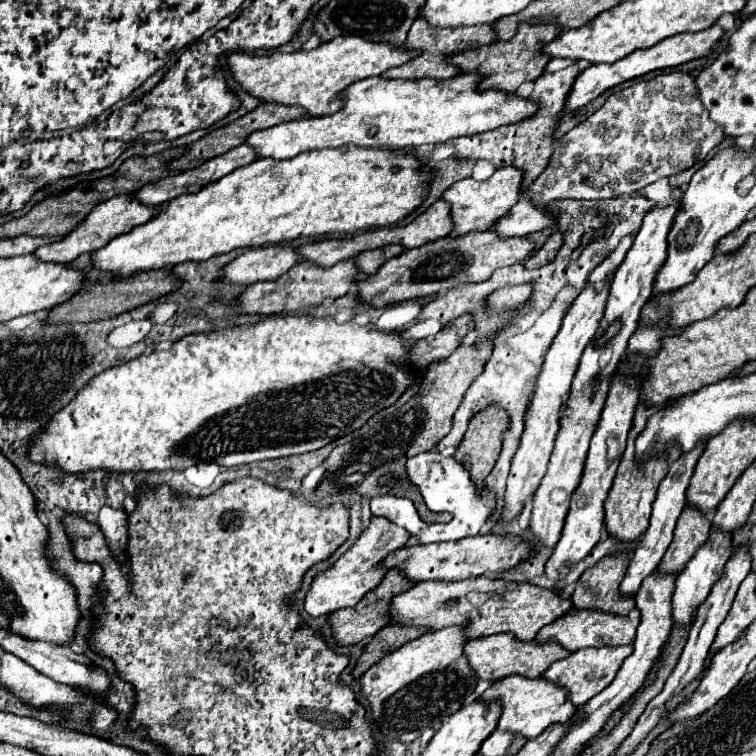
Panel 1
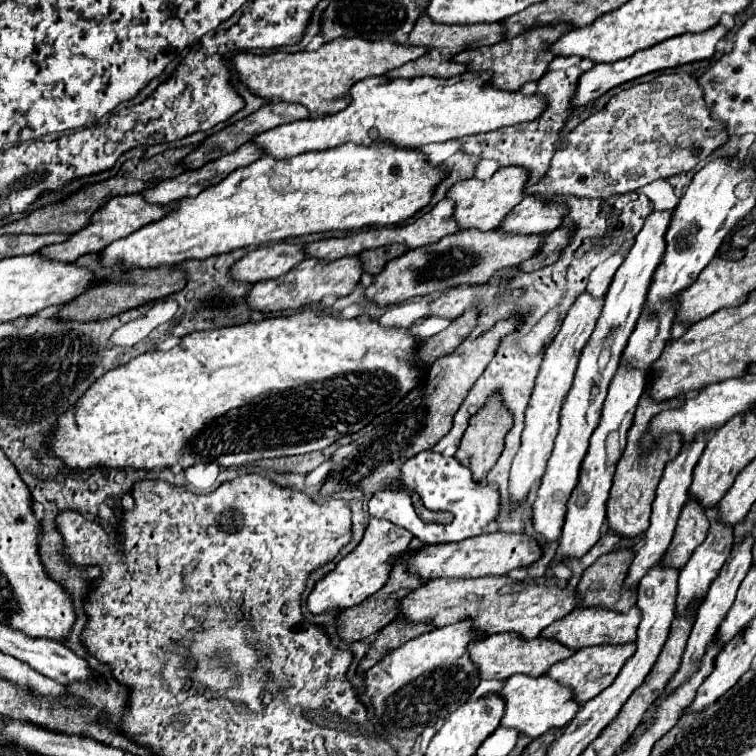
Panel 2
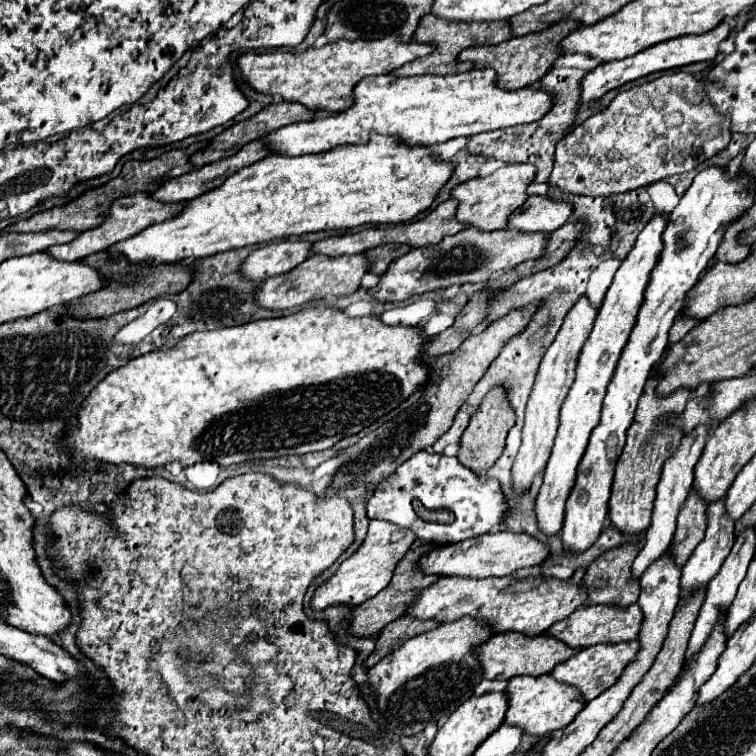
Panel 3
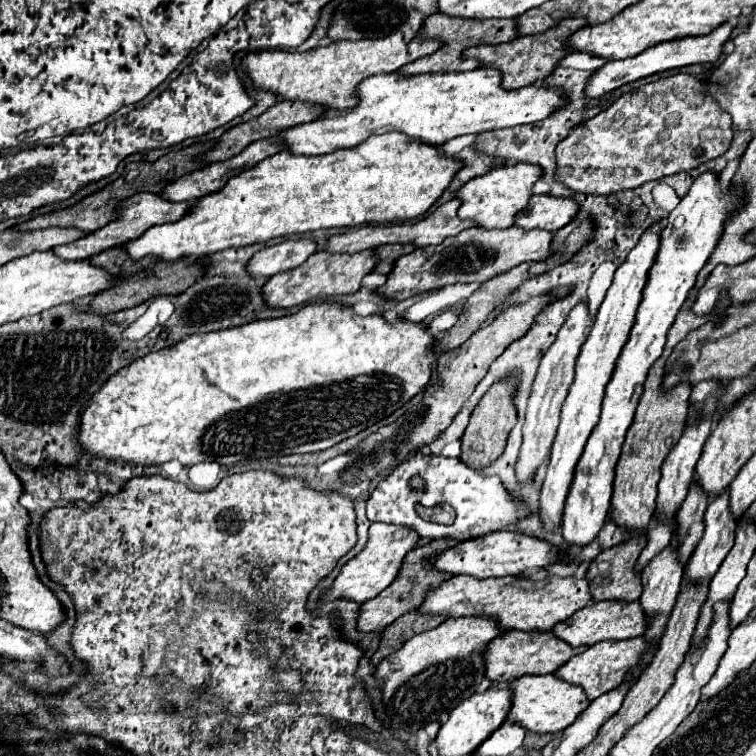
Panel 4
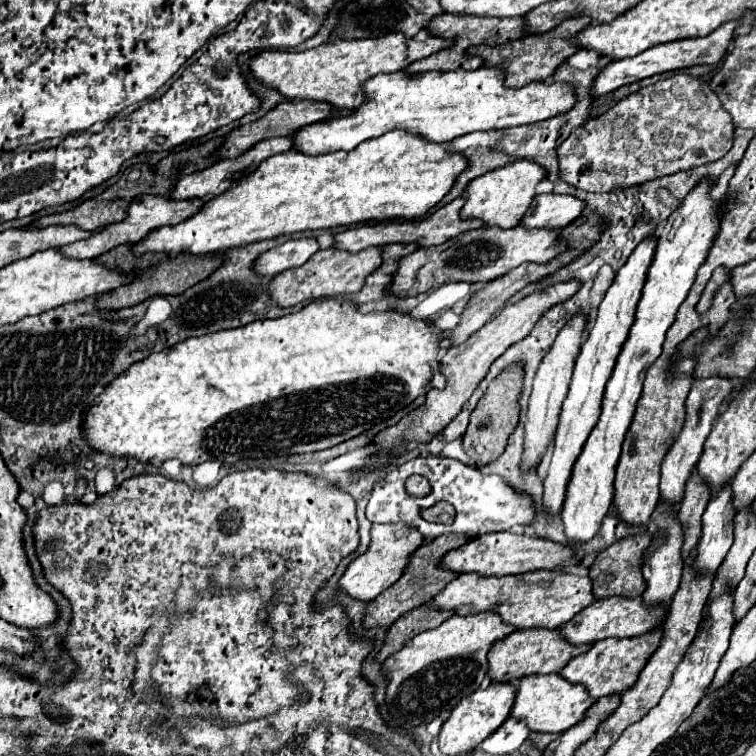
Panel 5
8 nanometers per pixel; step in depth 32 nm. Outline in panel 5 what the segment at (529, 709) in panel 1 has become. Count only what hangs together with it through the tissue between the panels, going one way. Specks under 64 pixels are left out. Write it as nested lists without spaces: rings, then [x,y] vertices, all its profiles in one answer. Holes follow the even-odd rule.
[[[558,674],[546,676],[524,676],[516,684],[516,698],[510,716],[528,724],[532,732],[564,732],[566,728],[574,726],[586,710],[594,704],[582,684],[570,684]]]

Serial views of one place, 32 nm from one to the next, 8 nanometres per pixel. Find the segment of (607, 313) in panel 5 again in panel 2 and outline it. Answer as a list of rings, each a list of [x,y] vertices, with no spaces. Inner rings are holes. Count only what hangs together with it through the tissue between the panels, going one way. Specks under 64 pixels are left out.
[[[654,210],[652,214],[648,214],[640,234],[634,240],[634,246],[630,248],[622,266],[614,274],[614,280],[606,292],[604,312],[596,324],[592,340],[588,340],[588,346],[584,346],[584,352],[580,356],[580,364],[578,364],[572,388],[570,388],[568,398],[566,398],[562,412],[560,412],[560,430],[556,436],[554,452],[548,460],[546,474],[542,476],[542,484],[536,492],[536,500],[532,506],[534,508],[532,526],[548,544],[558,542],[558,538],[562,534],[564,516],[566,516],[566,502],[578,484],[582,460],[588,452],[588,440],[598,426],[602,404],[604,404],[606,392],[608,392],[608,384],[618,370],[618,362],[622,360],[626,342],[628,342],[630,334],[634,332],[636,322],[640,318],[640,312],[646,304],[648,290],[652,284],[652,276],[664,258],[664,252],[666,252],[664,236],[666,236],[666,230],[670,226],[672,214],[674,214],[674,210]]]

